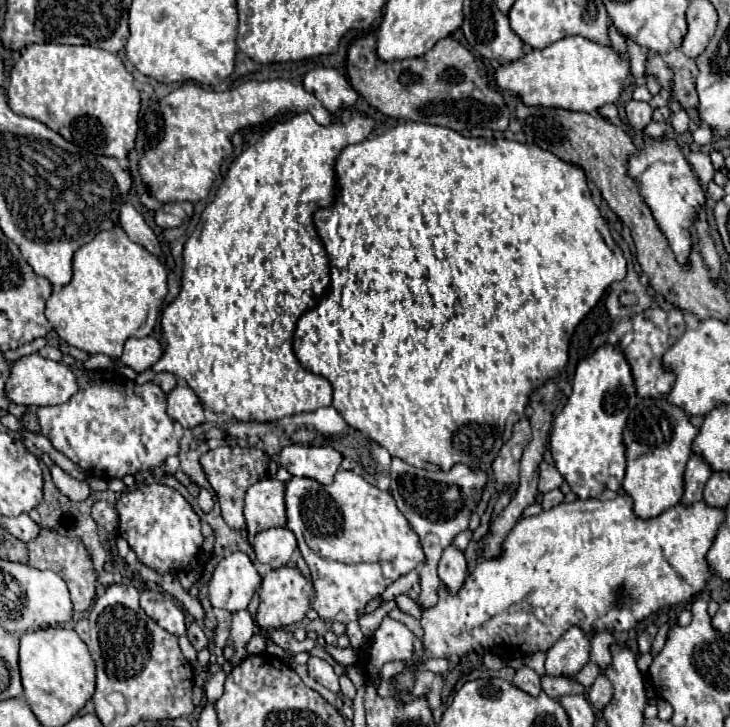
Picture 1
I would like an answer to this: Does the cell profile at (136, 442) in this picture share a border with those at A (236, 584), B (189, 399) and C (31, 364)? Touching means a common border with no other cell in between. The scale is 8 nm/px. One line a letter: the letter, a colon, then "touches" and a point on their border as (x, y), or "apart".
A: apart
B: touches (166, 409)
C: touches (64, 401)

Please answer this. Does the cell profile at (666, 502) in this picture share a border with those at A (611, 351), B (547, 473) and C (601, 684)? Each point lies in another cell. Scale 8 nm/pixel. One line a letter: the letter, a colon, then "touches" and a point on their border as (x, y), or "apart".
A: touches (625, 444)
B: apart
C: apart

